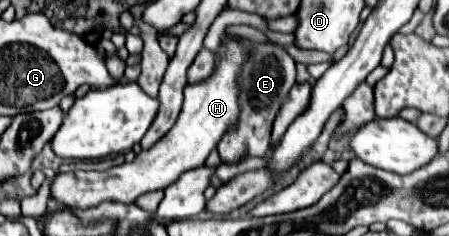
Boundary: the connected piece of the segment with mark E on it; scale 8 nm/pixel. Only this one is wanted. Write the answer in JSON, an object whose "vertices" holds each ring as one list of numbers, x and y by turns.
{"vertices":[[252,41,254,43,254,59,242,67,242,95,240,107,242,113,238,115,238,127,230,131,230,135,222,137,222,143,218,143,218,153,224,163,234,163,244,159,246,155,262,157,266,155,270,147,270,131,274,117,278,115,282,103,288,97,288,91,296,83,296,63,290,57,290,53,284,49,284,45,278,45,274,41]]}

